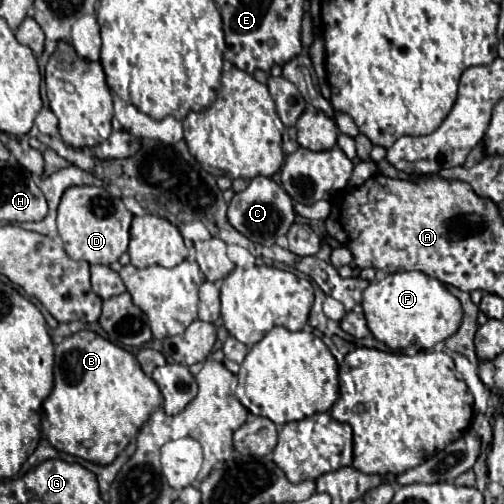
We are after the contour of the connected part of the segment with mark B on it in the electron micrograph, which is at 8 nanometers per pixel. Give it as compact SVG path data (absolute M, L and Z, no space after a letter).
M81 330L55 346L55 384L43 402L41 430L59 452L93 464L111 464L161 402L157 384L141 370L131 352L95 332Z

